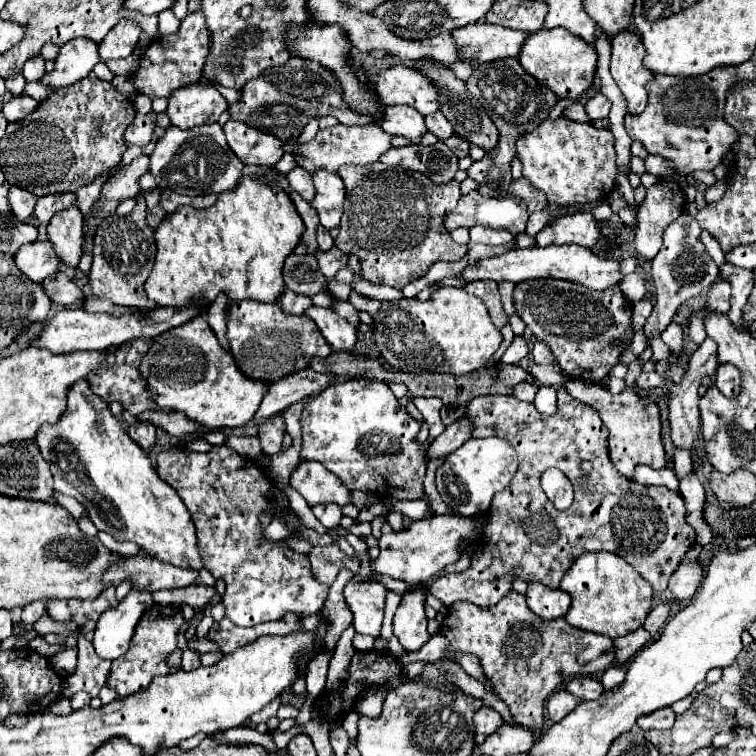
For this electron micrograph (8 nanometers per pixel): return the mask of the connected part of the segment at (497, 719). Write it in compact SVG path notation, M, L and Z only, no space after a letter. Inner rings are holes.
M482 707L474 715L474 733L476 733L476 743L484 743L490 733L494 733L498 727L502 727L504 721L498 711L492 707Z

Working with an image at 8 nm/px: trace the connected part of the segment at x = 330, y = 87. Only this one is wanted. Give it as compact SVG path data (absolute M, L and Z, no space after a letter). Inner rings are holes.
M292 57L286 65L278 65L260 73L260 77L248 81L242 89L242 99L236 105L228 107L230 115L238 121L254 119L254 127L262 133L270 133L280 141L288 141L298 137L310 119L320 119L324 115L336 117L342 125L370 125L374 123L374 115L360 115L350 109L350 105L342 97L340 81L330 69L324 69L320 63Z

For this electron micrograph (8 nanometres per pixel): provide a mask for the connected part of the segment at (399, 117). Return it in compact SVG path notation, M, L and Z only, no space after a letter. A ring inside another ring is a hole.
M408 105L384 107L380 127L390 135L406 137L406 139L410 139L414 143L418 143L422 139L422 135L426 133L424 117L416 109L412 109Z

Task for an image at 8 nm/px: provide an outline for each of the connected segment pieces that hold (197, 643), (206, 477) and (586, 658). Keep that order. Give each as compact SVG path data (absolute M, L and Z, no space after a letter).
M194 637L194 639L190 639L188 641L188 647L190 649L196 649L196 651L200 651L200 653L208 653L208 651L218 651L218 645L214 645L210 639L198 639L198 637Z
M216 445L210 453L196 453L186 447L162 451L156 471L176 489L190 511L204 567L216 579L226 581L222 603L234 625L252 627L278 621L286 613L304 617L322 609L330 587L314 579L308 557L294 553L284 543L260 545L264 529L258 525L258 515L262 511L274 515L274 503L268 499L274 485L260 467L246 469L240 455L226 445Z
M510 591L506 593L496 605L482 609L472 603L458 603L448 609L448 615L440 629L442 635L450 639L450 651L462 651L472 653L480 659L482 673L492 683L496 695L504 699L514 715L514 719L520 725L542 729L544 725L544 701L558 691L558 687L572 677L580 675L592 675L598 671L604 671L612 665L612 639L600 637L596 633L584 633L582 629L572 629L562 617L556 621L540 621L536 613L532 613L526 605L524 595Z

